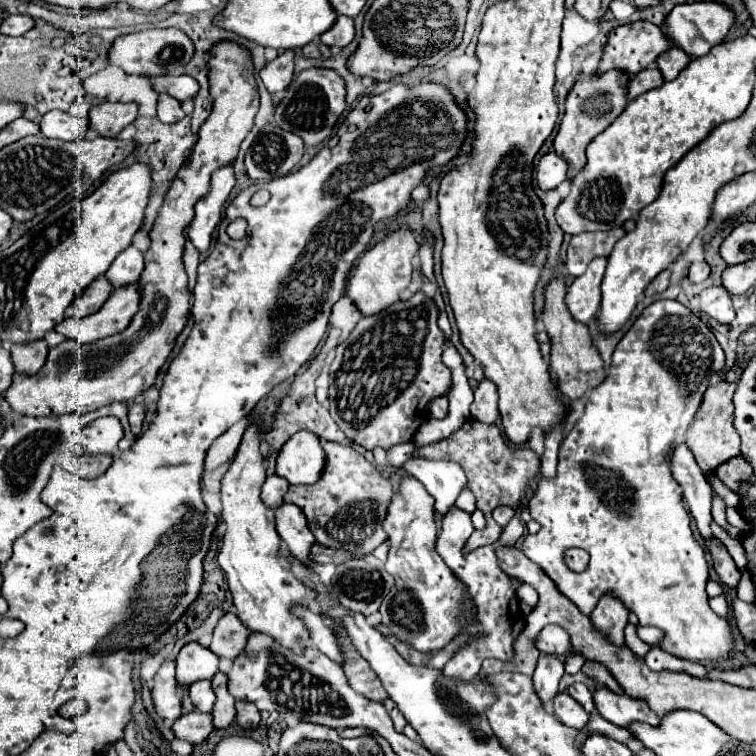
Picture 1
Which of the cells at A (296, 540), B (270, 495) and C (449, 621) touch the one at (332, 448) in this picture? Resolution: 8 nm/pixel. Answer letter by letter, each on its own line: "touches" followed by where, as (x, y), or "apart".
A: touches (305, 518)
B: touches (285, 494)
C: touches (386, 516)

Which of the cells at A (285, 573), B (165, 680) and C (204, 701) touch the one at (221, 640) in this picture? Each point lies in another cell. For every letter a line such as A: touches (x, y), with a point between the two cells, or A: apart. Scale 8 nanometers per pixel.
A: touches (243, 622)
B: apart
C: apart

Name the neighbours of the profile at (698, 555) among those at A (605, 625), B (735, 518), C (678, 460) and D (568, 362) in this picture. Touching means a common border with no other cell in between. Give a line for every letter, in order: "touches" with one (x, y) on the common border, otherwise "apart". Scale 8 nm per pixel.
A: touches (616, 596)
B: apart
C: touches (678, 482)
D: touches (598, 385)

